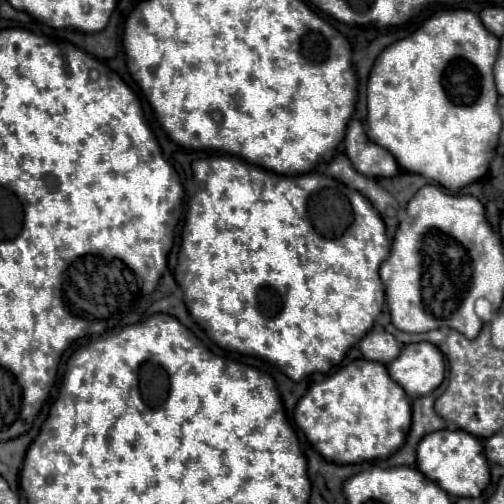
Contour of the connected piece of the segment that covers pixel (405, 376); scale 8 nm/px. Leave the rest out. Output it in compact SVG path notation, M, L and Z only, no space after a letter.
M431 342L403 346L403 352L387 366L391 378L409 398L421 398L433 392L445 378L445 360Z

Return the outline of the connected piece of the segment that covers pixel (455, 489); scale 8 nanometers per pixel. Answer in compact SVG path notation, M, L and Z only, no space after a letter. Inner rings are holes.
M437 430L427 434L417 448L417 468L453 498L479 498L489 484L489 462L483 442L465 430Z

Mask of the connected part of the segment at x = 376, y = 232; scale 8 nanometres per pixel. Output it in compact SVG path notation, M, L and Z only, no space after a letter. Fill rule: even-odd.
M213 156L205 160L195 160L195 178L197 178L197 192L195 202L191 204L191 212L187 216L183 236L181 236L181 250L179 250L179 266L175 270L177 284L183 290L183 302L193 316L193 320L209 334L209 338L225 348L235 350L251 356L267 358L279 366L291 380L299 382L301 378L323 372L328 374L339 366L351 346L357 344L369 328L375 324L375 318L383 310L385 302L385 290L379 278L379 266L389 256L389 240L385 234L385 224L379 216L379 212L371 206L371 202L361 196L357 190L347 190L341 182L319 176L319 174L301 174L301 176L279 176L273 172L267 172L263 168L257 168L253 164L243 162L237 156Z

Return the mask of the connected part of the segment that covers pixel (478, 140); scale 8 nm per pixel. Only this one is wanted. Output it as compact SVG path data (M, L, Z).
M441 10L435 12L419 30L415 30L411 36L391 44L389 48L385 48L381 52L381 56L377 58L369 82L367 82L367 134L369 138L373 138L373 142L377 142L379 146L385 146L395 158L397 162L401 162L401 168L407 172L415 172L421 174L429 180L439 182L441 186L445 186L447 190L457 192L459 188L479 180L481 176L487 174L489 164L493 160L493 154L489 154L489 150L493 150L493 142L497 142L497 134L501 132L501 116L497 112L497 90L495 90L495 82L493 82L493 64L499 56L499 38L489 34L489 30L485 30L481 18L469 10Z

